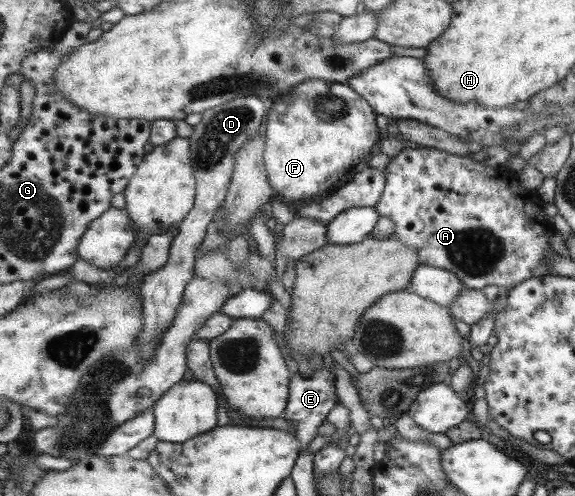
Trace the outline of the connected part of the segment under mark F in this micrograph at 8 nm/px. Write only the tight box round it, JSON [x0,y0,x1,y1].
[262,79,376,204]

